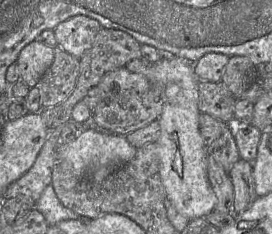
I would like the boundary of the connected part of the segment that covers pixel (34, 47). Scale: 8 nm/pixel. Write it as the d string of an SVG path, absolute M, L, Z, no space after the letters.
M37 40L26 45L16 60L20 80L30 89L38 82L48 70L54 60L54 49Z

